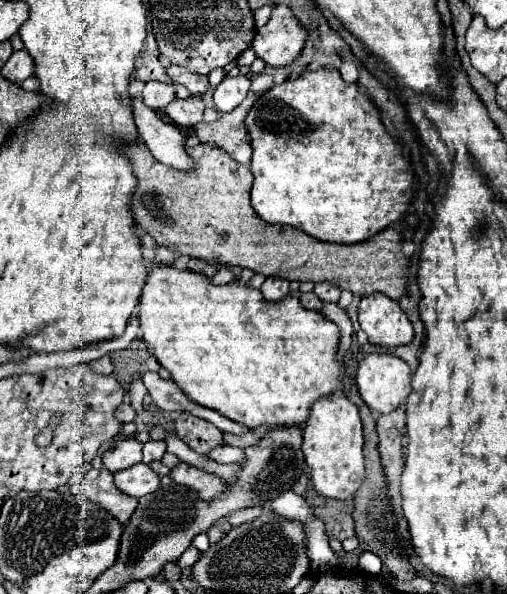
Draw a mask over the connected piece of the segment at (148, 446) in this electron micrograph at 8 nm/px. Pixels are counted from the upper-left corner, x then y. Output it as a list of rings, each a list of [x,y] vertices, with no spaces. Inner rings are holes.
[[[166,441],[144,443],[144,463],[150,463],[154,459],[162,459],[164,453],[166,453]]]

